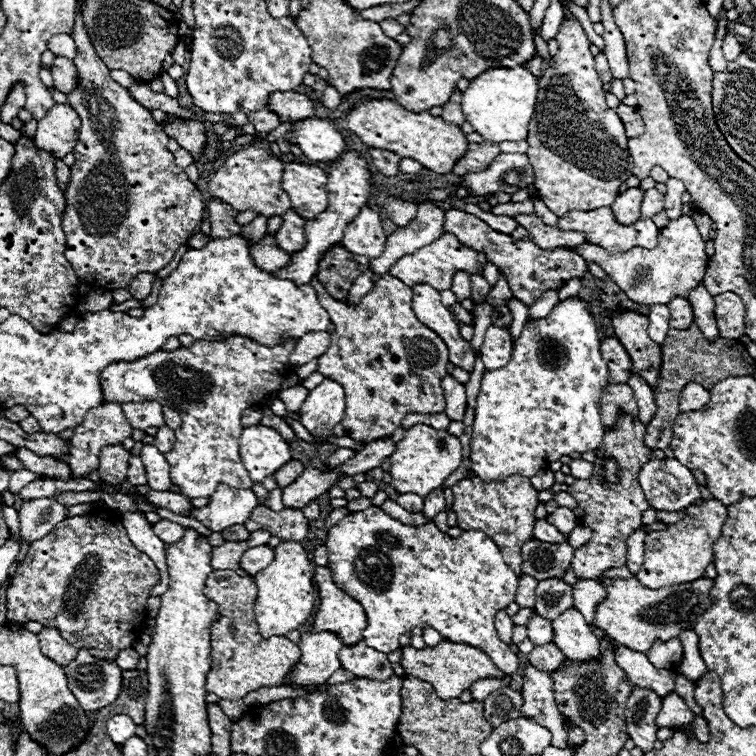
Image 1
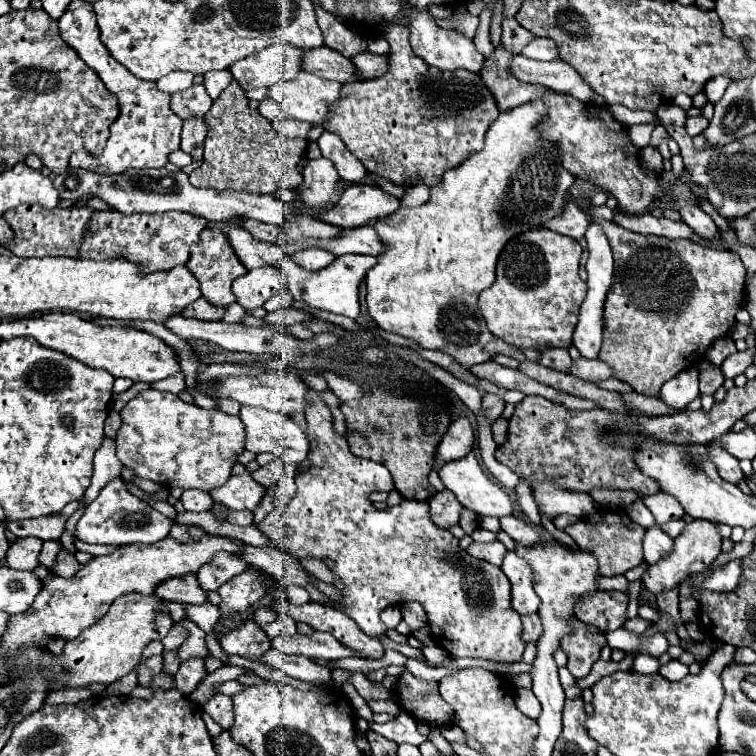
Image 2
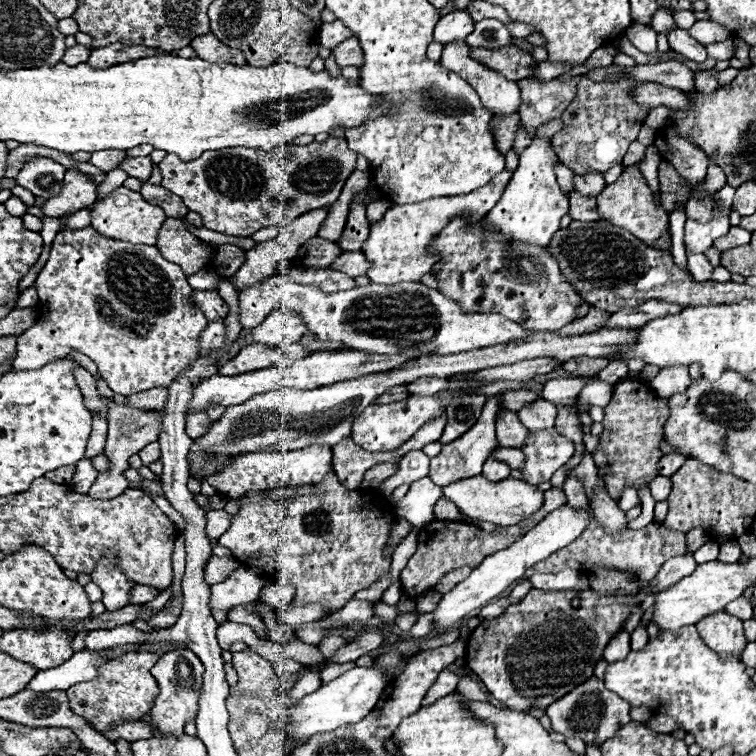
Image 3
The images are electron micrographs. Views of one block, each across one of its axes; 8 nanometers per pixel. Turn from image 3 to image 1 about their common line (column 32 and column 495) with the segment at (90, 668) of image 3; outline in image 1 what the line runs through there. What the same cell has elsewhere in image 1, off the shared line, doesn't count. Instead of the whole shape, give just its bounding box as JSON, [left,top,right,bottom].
[470,676,512,700]

